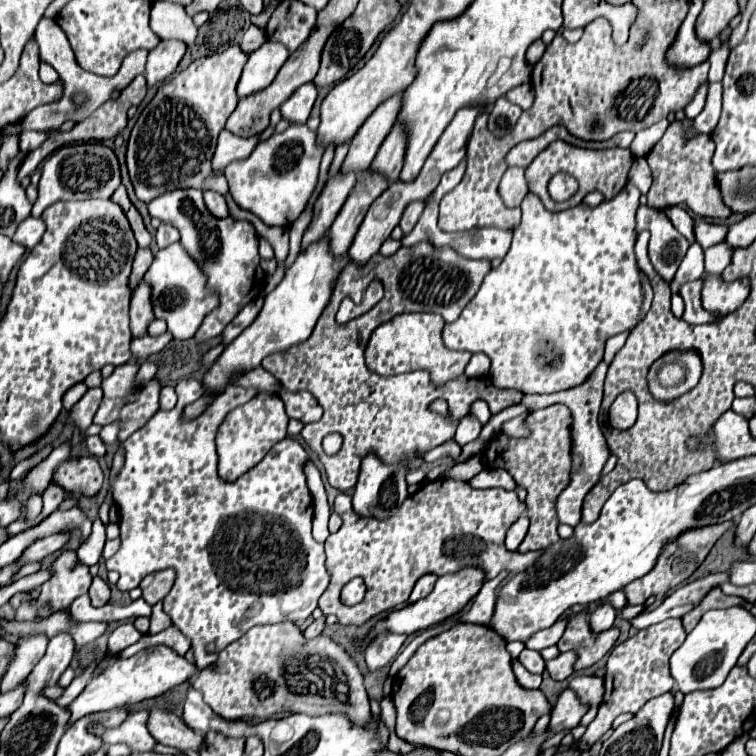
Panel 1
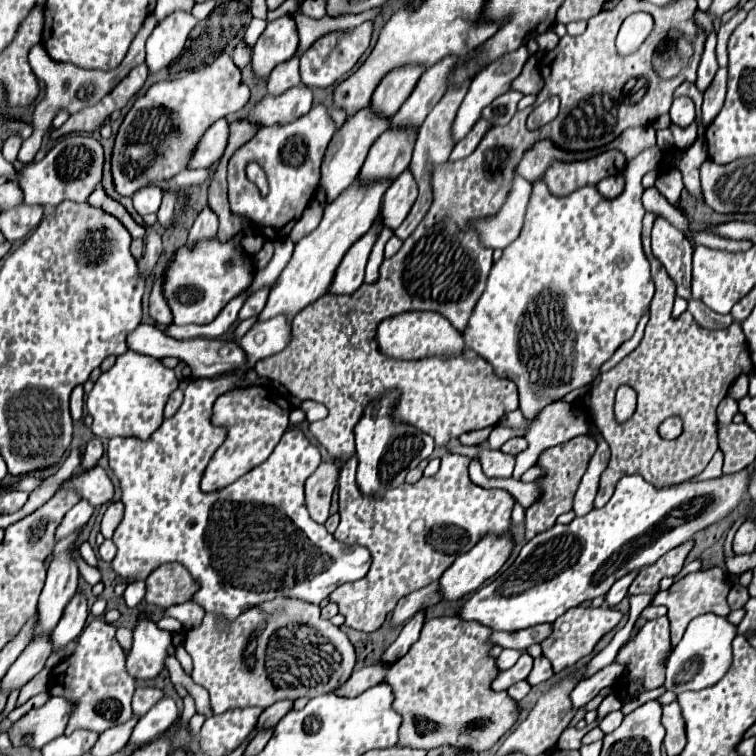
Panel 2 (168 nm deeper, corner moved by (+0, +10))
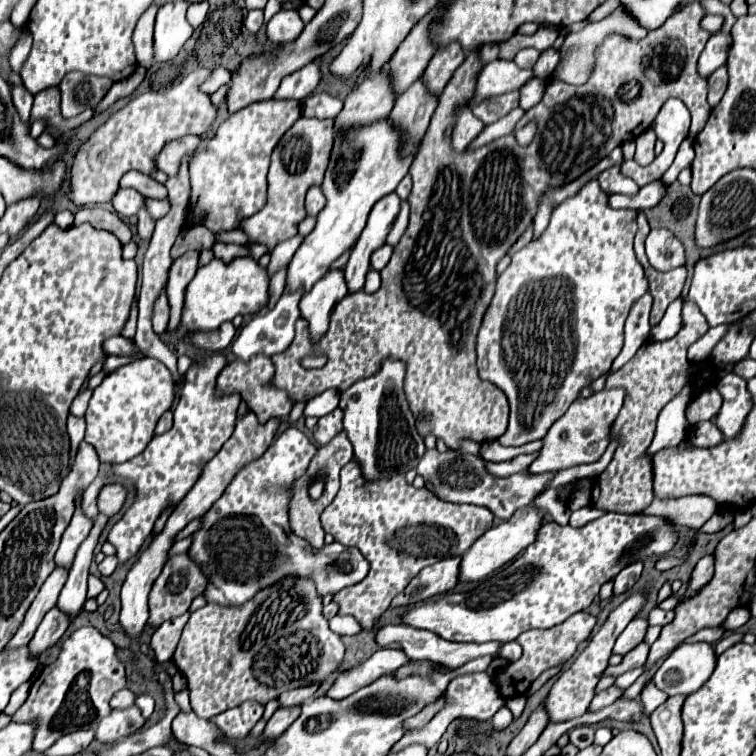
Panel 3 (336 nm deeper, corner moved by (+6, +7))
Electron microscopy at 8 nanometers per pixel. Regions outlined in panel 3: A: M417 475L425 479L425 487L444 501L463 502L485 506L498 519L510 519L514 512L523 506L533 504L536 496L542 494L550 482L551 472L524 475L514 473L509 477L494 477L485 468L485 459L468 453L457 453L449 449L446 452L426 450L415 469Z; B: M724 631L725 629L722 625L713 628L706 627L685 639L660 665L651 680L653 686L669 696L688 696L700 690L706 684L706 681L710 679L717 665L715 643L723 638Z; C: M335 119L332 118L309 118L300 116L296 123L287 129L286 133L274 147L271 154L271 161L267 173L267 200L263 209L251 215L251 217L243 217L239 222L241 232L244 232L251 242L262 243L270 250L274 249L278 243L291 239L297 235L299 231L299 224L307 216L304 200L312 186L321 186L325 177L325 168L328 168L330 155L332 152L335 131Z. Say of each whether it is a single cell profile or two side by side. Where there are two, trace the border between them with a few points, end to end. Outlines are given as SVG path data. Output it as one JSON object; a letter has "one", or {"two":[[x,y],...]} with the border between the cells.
{"A":"one","B":{"two":[[683,642],[705,640],[714,645]]},"C":"one"}

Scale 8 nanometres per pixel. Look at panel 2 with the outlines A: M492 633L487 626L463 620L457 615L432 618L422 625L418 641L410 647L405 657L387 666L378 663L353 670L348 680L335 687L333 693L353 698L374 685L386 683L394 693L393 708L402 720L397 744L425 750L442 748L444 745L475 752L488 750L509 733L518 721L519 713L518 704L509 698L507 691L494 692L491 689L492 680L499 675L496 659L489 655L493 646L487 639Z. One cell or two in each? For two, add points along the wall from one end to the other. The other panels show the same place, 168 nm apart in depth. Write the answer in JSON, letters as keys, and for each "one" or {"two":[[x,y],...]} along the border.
{"A":"one"}

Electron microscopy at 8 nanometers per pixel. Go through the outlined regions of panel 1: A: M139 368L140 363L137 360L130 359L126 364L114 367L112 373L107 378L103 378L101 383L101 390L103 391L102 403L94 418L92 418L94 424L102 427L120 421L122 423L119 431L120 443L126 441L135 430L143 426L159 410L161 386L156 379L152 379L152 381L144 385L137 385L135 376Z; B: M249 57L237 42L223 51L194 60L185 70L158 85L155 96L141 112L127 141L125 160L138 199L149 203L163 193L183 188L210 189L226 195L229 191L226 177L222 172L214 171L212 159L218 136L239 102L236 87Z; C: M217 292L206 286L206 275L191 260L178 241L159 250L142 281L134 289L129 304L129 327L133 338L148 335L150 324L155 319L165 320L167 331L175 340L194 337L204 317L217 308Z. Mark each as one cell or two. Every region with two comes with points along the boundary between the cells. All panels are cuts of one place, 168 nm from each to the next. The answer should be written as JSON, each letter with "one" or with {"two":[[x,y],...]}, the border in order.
{"A":"one","B":"one","C":{"two":[[143,278],[149,285],[150,302],[155,318]]}}

